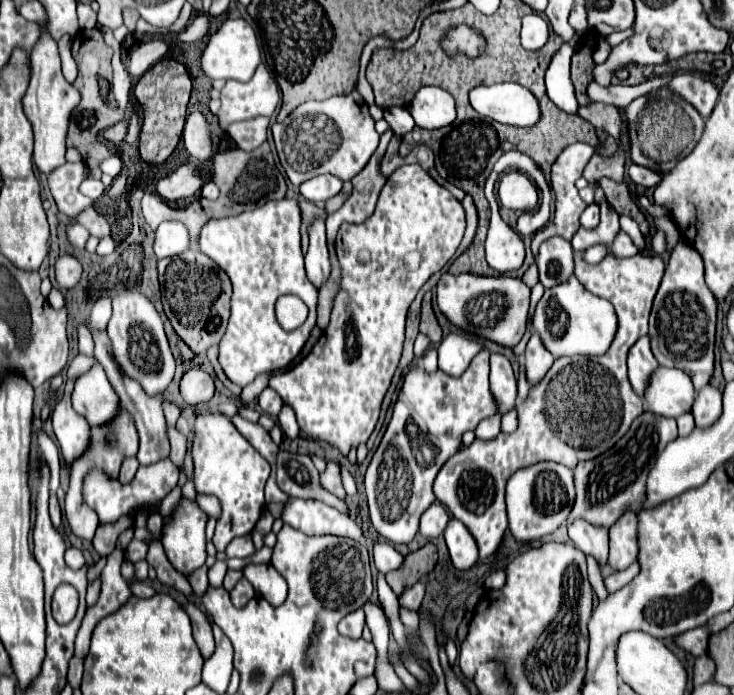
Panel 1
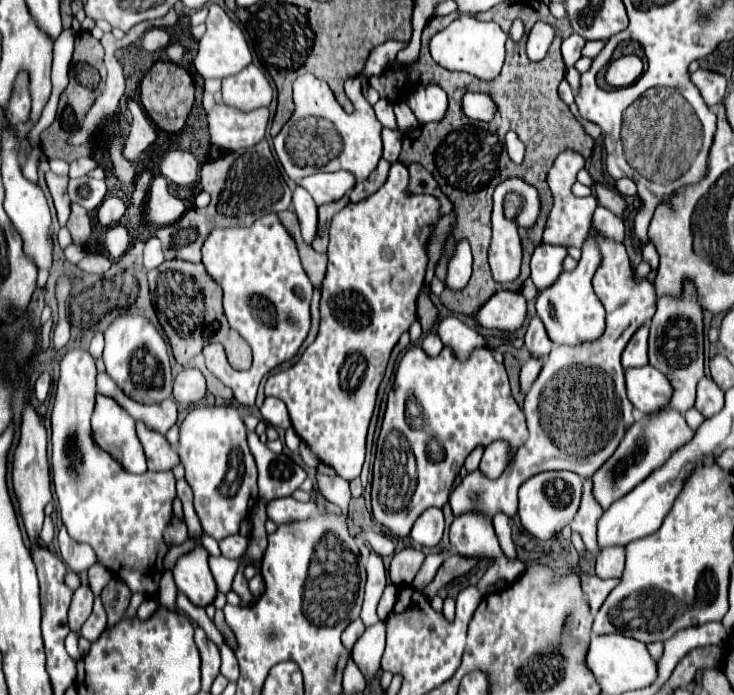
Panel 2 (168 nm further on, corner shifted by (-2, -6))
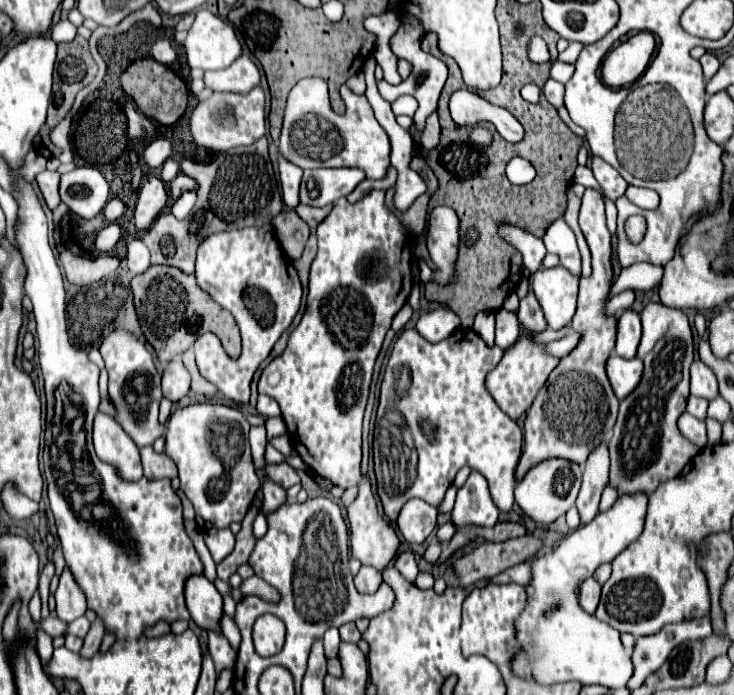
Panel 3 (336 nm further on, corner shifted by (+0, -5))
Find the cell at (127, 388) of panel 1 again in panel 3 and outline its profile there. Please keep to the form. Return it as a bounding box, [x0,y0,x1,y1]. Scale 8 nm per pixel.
[140,447,178,479]

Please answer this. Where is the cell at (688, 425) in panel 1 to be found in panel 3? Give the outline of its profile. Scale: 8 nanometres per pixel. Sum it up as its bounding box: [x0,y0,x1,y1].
[686,395,708,419]

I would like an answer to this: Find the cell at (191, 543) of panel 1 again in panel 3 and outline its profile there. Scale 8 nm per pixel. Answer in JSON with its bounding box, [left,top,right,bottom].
[186,575,222,631]

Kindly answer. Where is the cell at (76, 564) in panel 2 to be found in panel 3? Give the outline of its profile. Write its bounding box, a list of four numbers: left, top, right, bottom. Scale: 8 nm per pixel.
[54,569,86,623]

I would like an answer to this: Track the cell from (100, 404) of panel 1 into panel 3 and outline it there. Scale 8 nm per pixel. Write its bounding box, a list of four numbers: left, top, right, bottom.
[94,413,142,481]

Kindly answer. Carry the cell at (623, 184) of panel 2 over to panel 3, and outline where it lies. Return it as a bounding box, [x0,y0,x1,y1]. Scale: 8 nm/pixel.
[592,155,628,201]

